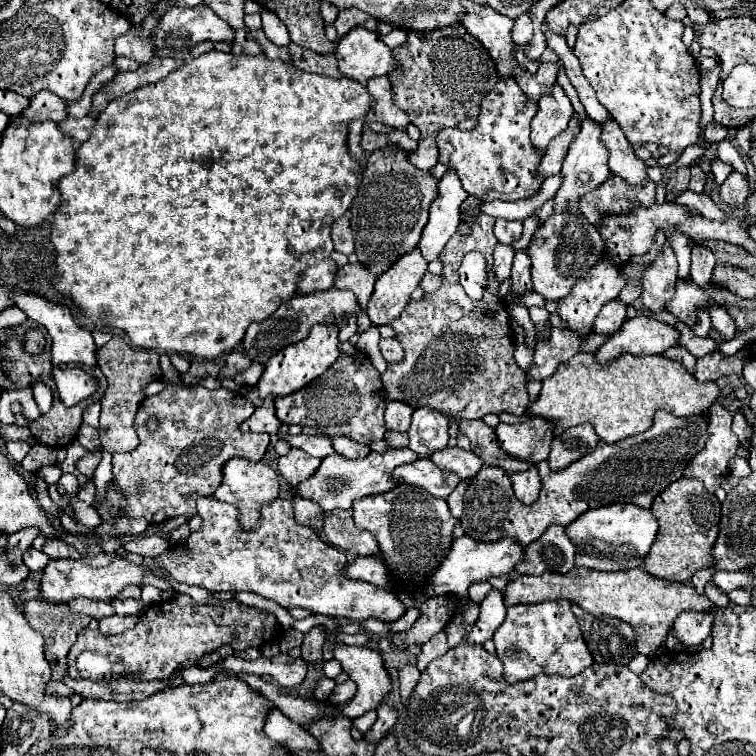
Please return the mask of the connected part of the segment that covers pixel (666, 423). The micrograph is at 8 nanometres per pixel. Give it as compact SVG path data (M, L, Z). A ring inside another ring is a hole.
M660 412L660 416L656 416L652 428L644 434L626 438L616 444L600 442L592 454L584 456L584 460L578 460L576 464L570 464L568 468L564 468L560 472L554 472L550 468L538 468L540 480L542 480L542 490L540 490L538 500L530 506L524 506L520 500L516 500L509 475L502 468L482 466L482 470L474 478L470 478L468 488L464 492L462 528L464 528L466 536L470 536L478 542L496 542L502 538L514 538L520 546L528 546L530 542L538 540L548 526L552 526L552 524L568 526L580 514L584 514L586 510L592 510L592 508L608 506L614 502L630 502L640 508L650 508L652 500L664 488L668 488L668 484L682 478L682 472L684 472L688 460L692 460L692 456L696 456L696 452L700 452L700 448L704 446L704 440L708 436L706 428L708 428L708 418L702 418L702 416L678 418L668 412Z

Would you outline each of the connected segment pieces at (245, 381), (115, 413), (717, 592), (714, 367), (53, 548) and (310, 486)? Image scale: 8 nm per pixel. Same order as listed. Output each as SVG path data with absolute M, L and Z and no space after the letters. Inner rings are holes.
M254 360L250 364L250 368L246 368L244 372L240 372L238 376L234 376L234 382L240 384L240 386L254 386L260 380L262 372L264 372L264 364L258 362L258 360Z
M112 336L112 340L98 348L98 366L102 370L102 374L108 380L108 388L100 400L102 404L102 412L100 412L100 426L108 428L106 434L100 436L104 450L108 450L110 454L114 452L130 452L132 448L138 446L138 436L134 430L134 416L138 412L138 406L144 400L144 386L150 384L154 378L162 376L160 364L158 364L158 352L152 350L144 350L144 348L134 348L132 344L128 344L126 338L122 336Z
M708 582L706 586L704 586L704 592L710 596L710 600L714 602L714 606L716 608L724 608L724 604L728 604L730 600L728 600L728 596L726 596L726 592L722 592L720 588L716 588L712 582Z
M742 348L734 356L722 356L722 352L716 350L716 352L696 360L694 378L698 382L708 382L708 380L718 380L724 374L742 376L742 368L750 360L750 354L752 354L750 348Z
M48 540L42 550L48 558L80 558L78 550L64 540Z
M408 446L396 448L396 450L386 450L384 454L372 452L362 460L344 460L342 456L334 454L334 456L324 458L320 468L314 472L314 476L304 480L298 490L300 490L302 498L310 498L310 500L318 502L324 512L330 512L334 508L350 510L354 500L360 500L360 498L372 496L372 494L384 494L384 492L392 490L396 486L396 482L392 480L394 468L402 466L402 464L410 464L416 458L418 458L418 454L412 452Z

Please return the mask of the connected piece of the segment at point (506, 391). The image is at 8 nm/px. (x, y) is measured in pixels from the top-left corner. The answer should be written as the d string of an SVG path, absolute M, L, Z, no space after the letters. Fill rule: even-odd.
M486 214L478 216L468 216L462 220L468 224L470 234L456 234L452 240L446 244L446 261L444 261L444 250L440 254L442 262L442 286L436 292L426 292L422 300L410 302L404 312L390 324L394 328L394 338L400 342L404 348L404 360L398 364L388 364L388 370L382 374L382 384L386 390L388 400L398 400L406 402L412 408L428 406L434 408L436 412L442 412L446 418L462 418L462 420L476 420L486 414L516 414L522 416L528 408L528 394L526 392L512 392L516 384L520 384L520 374L524 374L522 368L516 366L514 362L514 342L512 342L512 328L508 324L508 312L506 306L500 298L496 298L498 282L492 272L488 272L488 278L491 279L491 294L488 298L482 298L478 302L472 302L464 288L460 286L458 269L464 255L470 250L478 250L484 254L489 270L493 266L494 246L498 244L492 226L494 218Z

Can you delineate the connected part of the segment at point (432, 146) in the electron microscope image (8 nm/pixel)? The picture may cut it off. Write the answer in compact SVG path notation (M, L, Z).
M422 138L418 148L408 154L408 162L418 170L432 170L438 162L438 148L434 138Z

